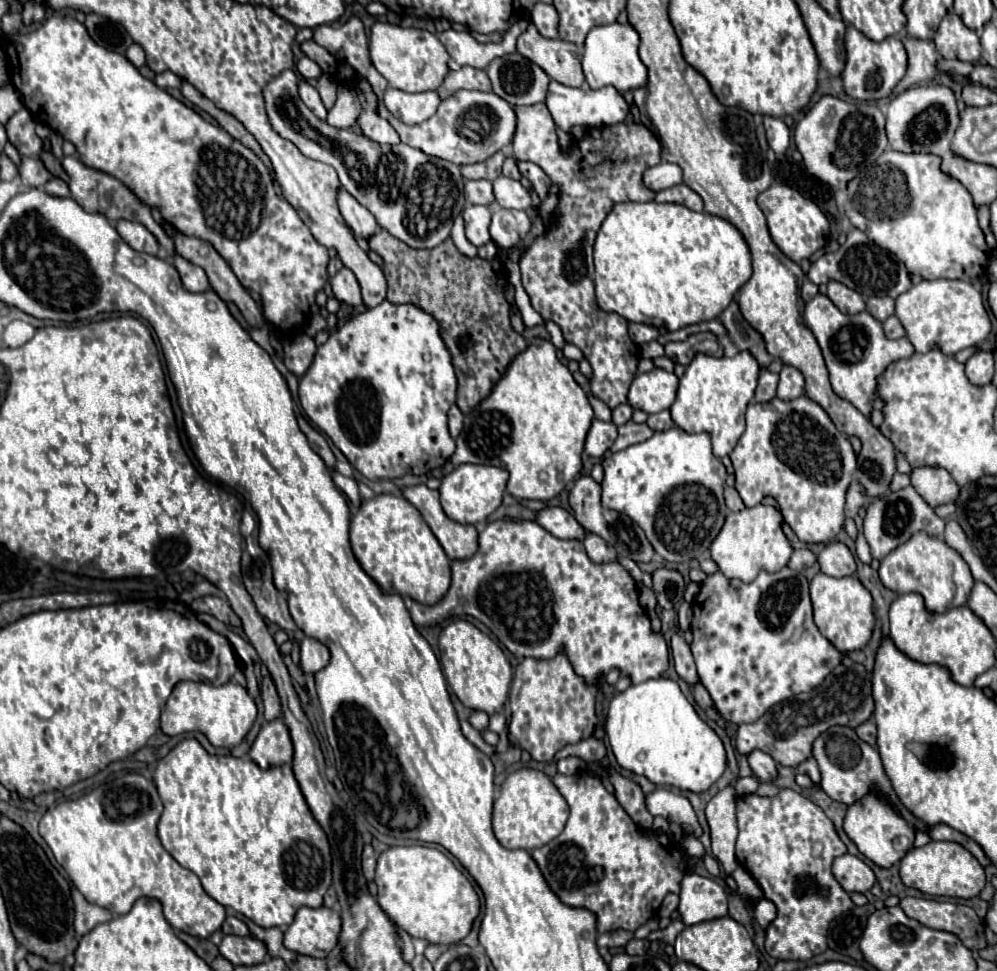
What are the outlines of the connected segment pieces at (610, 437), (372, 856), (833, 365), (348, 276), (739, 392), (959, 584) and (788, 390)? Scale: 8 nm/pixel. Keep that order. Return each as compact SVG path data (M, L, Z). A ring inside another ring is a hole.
M593 420L589 432L587 432L587 440L585 440L585 452L589 456L601 458L605 450L609 450L613 446L617 438L617 426L613 422L603 422L603 420Z
M365 846L365 850L363 850L363 876L367 878L367 882L371 882L375 876L375 862L377 862L377 854L375 854L373 846Z
M817 294L811 302L805 304L803 320L821 346L833 392L839 398L851 402L861 414L869 418L873 400L877 398L879 376L887 370L889 364L901 358L909 358L913 354L913 344L907 338L889 340L883 334L883 324L867 312L859 312L853 316L839 312L825 294Z
M341 268L335 278L331 278L331 288L333 288L333 294L339 302L343 304L349 304L349 306L359 306L363 300L361 300L361 288L359 288L359 282L355 278L355 274L349 270L349 268Z
M747 350L737 352L733 358L695 354L691 364L685 368L677 398L671 406L673 422L685 432L709 432L713 438L713 454L717 458L731 454L745 430L745 408L755 394L759 370L755 356Z
M927 532L913 534L909 542L897 546L887 558L883 558L879 566L879 578L889 590L897 594L919 592L925 598L927 610L931 612L947 612L951 608L963 606L975 584L971 570L961 554Z
M783 366L779 374L779 388L777 388L777 398L789 402L805 394L805 380L803 374L793 368L793 366Z

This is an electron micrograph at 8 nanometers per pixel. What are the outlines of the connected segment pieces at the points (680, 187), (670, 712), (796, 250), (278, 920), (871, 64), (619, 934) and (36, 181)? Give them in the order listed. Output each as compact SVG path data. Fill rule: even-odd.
M677 184L677 186L657 192L655 202L675 202L675 204L683 204L695 212L703 212L701 196L695 190L691 190L687 184Z
M669 678L645 680L617 694L609 704L605 728L617 762L633 774L647 776L657 786L675 786L683 790L703 792L725 772L725 748L721 738L699 718L691 702L683 696L679 684Z
M773 184L757 196L757 204L767 218L767 226L773 242L793 262L801 262L803 258L809 258L813 252L825 246L829 236L827 216L819 210L815 202L803 198L795 188L789 188L785 184Z
M187 738L187 740L181 740L165 758L161 758L157 762L157 768L155 768L155 786L161 794L161 800L163 800L163 814L161 814L161 820L159 820L159 838L161 838L161 844L163 848L185 868L193 870L199 878L201 878L201 884L205 888L205 892L215 898L219 904L223 906L229 906L233 908L235 912L251 918L257 926L263 926L263 928L271 928L271 926L289 926L293 922L293 916L297 914L297 910L301 906L309 906L309 908L319 908L323 904L323 896L325 892L329 890L331 886L331 850L329 850L329 840L327 840L327 834L323 832L321 824L313 818L307 802L305 802L305 796L293 776L293 768L291 764L283 764L283 766L273 766L273 768L259 768L249 756L247 758L235 758L235 756L211 756L195 738Z
M851 24L845 32L845 68L841 70L839 78L843 82L843 90L847 96L855 100L881 100L887 98L897 82L905 76L907 70L907 52L903 48L903 42L895 36L885 38L883 42L873 42L859 30L855 30Z
M613 930L613 932L601 934L597 939L597 945L619 948L619 946L625 946L631 938L633 938L633 932L629 930Z
M23 158L19 166L19 174L27 188L43 188L53 178L39 158Z

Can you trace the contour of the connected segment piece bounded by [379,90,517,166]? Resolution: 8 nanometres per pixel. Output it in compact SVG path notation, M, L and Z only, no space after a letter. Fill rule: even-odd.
M459 90L459 94L453 94L451 98L443 100L437 112L421 126L407 126L391 118L391 114L387 114L387 108L383 104L379 106L379 112L399 132L403 144L409 144L413 148L423 150L429 156L443 158L459 166L483 162L495 152L509 146L515 136L515 126L517 126L515 110L503 98L491 92L479 92L479 90ZM471 122L473 122L473 140L471 140L471 126L467 126ZM487 150L489 150L489 156L487 156Z

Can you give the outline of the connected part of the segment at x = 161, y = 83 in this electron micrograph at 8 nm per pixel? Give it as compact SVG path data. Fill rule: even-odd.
M167 70L167 72L161 72L161 74L155 78L155 84L157 84L159 88L179 88L179 86L181 86L181 78L175 76L175 74L171 74L171 72Z

